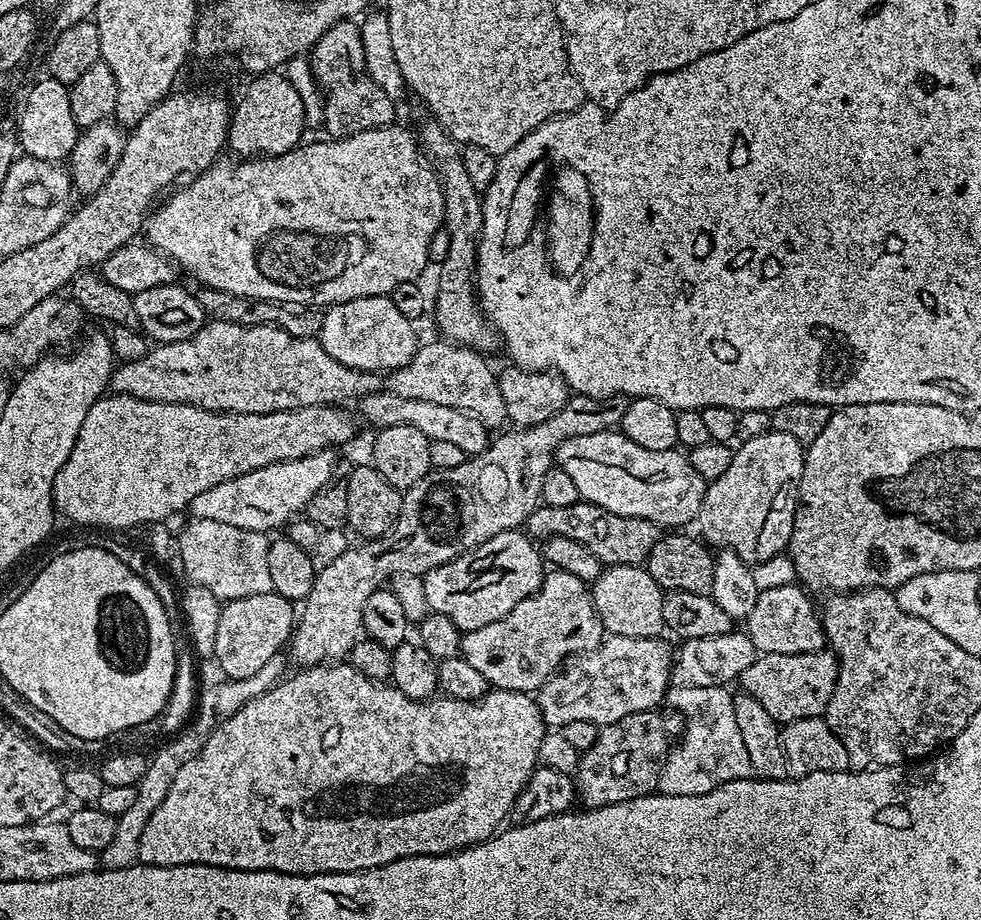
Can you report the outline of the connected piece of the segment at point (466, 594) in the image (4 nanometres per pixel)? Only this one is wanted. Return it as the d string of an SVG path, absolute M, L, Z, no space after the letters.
M513 530L494 534L494 538L462 553L457 560L425 572L423 578L429 609L446 615L461 633L466 633L506 618L518 602L540 589L545 575L541 549L523 531Z

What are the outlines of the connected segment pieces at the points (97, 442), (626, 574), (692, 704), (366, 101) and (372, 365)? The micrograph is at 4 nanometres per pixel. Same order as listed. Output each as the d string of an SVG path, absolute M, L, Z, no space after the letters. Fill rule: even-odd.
M105 394L90 406L86 422L82 422L82 430L78 430L74 450L70 450L70 458L66 458L62 470L58 470L52 499L59 515L61 512L66 519L76 524L89 524L92 528L159 524L175 512L184 512L198 494L220 482L272 463L301 459L324 449L335 449L335 444L346 443L356 428L348 421L344 410L340 406L319 404L270 414L211 412L189 404L163 404L133 396Z
M614 564L605 567L597 580L591 581L590 591L598 618L605 633L626 638L659 637L665 631L662 618L664 592L648 573L647 567L634 564Z
M673 685L665 703L682 716L682 736L668 751L659 774L657 791L663 796L701 796L726 782L751 779L754 774L738 722L735 721L733 693L727 687Z
M355 19L331 26L310 49L310 63L315 80L323 92L323 121L332 138L353 136L371 128L385 128L397 119L394 101L365 71L361 25Z
M367 296L366 298L354 298L350 302L331 305L323 313L324 321L318 333L320 345L334 358L334 362L342 362L342 366L350 366L354 370L363 372L379 372L387 374L406 366L410 358L414 358L418 347L413 321L406 318L394 306L394 302L388 296Z

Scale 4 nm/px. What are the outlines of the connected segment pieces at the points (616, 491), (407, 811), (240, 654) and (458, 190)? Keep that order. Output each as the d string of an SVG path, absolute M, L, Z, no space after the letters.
M609 430L598 434L575 436L562 442L556 448L555 463L578 486L580 500L602 506L610 514L622 514L626 518L642 518L660 525L664 530L680 530L683 524L697 519L702 506L706 481L690 466L687 455L683 451L671 448L670 450L646 450L646 446L638 446L638 442L630 442L624 433L619 430Z
M329 662L308 666L300 670L297 676L290 676L281 679L280 683L275 684L266 694L246 702L246 706L242 706L242 710L238 710L238 714L234 714L221 722L210 734L206 746L202 746L200 753L194 758L190 758L190 762L186 762L186 766L182 766L182 770L178 770L178 778L174 778L174 782L170 786L170 794L166 794L162 806L158 806L158 810L154 810L150 822L146 822L146 830L142 830L142 846L138 846L139 863L153 864L159 868L205 864L215 868L233 868L234 870L246 870L247 872L281 872L291 876L317 876L318 874L330 874L331 872L365 872L368 868L386 866L398 858L410 858L411 856L451 856L453 852L461 852L462 849L469 848L472 844L485 843L496 835L501 825L509 819L512 806L518 798L522 786L526 786L530 774L538 766L539 747L542 746L546 725L537 701L527 692L492 688L480 700L453 700L451 698L411 700L406 698L406 694L402 694L398 689L392 687L391 683L377 682L366 678L366 674L358 674L358 670L354 670L352 665L347 662Z
M273 591L250 594L223 605L213 654L214 664L224 671L222 673L227 679L250 678L250 674L258 674L274 654L285 651L298 623L297 609L292 608L295 608L293 601Z
M427 122L418 128L420 151L428 166L436 172L440 179L444 195L443 227L450 234L450 250L446 250L446 258L439 265L440 285L436 288L436 324L440 327L439 335L443 339L460 344L463 348L485 350L498 337L485 315L480 310L480 301L474 283L476 274L476 244L480 241L482 230L482 210L484 202L481 189L470 182L466 174L466 166L461 145L457 144L444 128L435 122Z

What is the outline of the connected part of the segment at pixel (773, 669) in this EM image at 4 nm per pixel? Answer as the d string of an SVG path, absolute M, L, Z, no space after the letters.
M831 650L806 654L766 652L750 662L750 666L740 675L738 684L744 687L741 688L743 695L756 699L770 713L770 718L786 725L802 718L823 717L830 702L830 694L834 694L839 669L840 661Z

